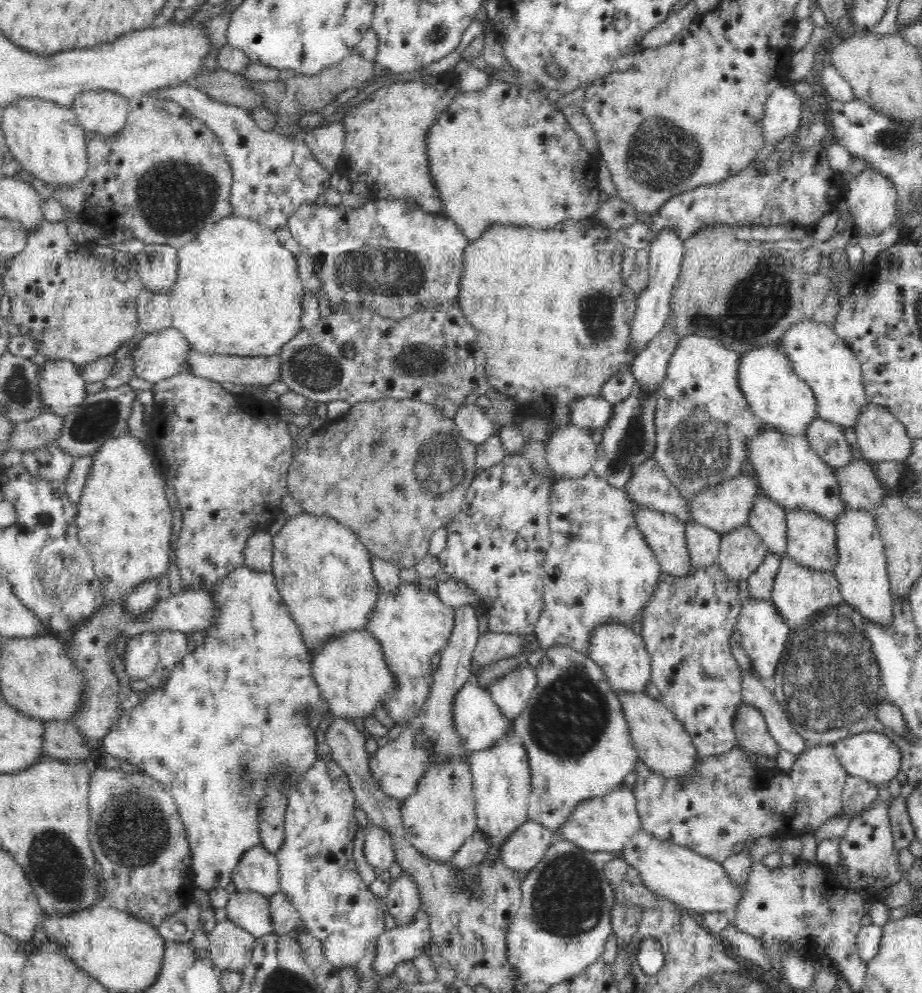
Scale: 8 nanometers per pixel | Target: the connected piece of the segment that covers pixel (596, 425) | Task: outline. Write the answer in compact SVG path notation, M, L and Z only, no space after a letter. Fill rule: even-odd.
M598 394L575 398L569 407L569 422L592 430L602 429L612 418L614 405Z

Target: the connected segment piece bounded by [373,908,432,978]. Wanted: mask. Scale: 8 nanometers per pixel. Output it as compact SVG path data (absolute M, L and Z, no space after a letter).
M419 908L410 924L394 927L378 936L373 969L378 975L388 977L400 963L425 953L430 940L426 911Z

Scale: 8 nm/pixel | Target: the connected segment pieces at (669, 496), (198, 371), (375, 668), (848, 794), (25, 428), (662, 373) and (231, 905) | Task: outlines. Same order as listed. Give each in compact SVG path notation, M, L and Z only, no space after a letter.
M654 458L632 470L624 490L630 500L652 510L672 513L684 524L690 523L687 500L666 477Z
M191 351L187 366L194 376L217 383L233 382L245 386L269 386L280 380L280 357L240 357L200 354Z
M365 628L332 637L309 652L312 676L322 698L328 702L330 712L338 718L359 724L366 717L373 716L374 710L396 690L397 680L386 664L383 648Z
M856 776L845 780L843 790L843 812L850 817L862 814L879 798L879 786Z
M50 410L27 421L16 423L10 436L10 448L18 451L33 451L42 445L56 441L63 427L63 416Z
M666 324L658 332L658 336L650 340L646 350L633 360L629 369L637 382L646 390L659 389L659 384L665 379L668 363L676 351L678 342L678 333L674 331L674 325Z
M235 891L226 904L227 918L255 938L275 934L268 900L266 895L254 891Z

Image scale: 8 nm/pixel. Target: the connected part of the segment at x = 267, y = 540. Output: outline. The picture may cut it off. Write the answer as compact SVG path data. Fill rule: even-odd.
M268 529L249 538L243 550L243 566L258 572L270 572L273 559L273 537Z

